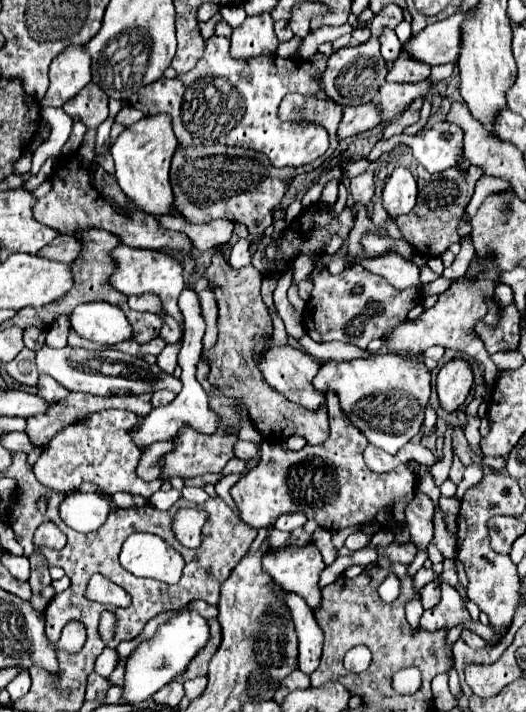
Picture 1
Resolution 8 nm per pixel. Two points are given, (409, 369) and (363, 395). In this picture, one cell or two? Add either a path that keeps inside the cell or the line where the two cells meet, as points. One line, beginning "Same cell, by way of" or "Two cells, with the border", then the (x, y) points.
Same cell, by way of (384, 377)

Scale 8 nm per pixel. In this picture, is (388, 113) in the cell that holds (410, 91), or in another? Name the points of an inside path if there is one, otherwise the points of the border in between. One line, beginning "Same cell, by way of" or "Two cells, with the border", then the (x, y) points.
Same cell, by way of (403, 99)

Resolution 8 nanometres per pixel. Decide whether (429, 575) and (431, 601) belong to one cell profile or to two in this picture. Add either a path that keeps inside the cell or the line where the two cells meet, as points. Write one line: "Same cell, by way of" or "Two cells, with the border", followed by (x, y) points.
Two cells, with the border (420, 598), (422, 588), (424, 588), (426, 584), (429, 584), (430, 582), (434, 581)

